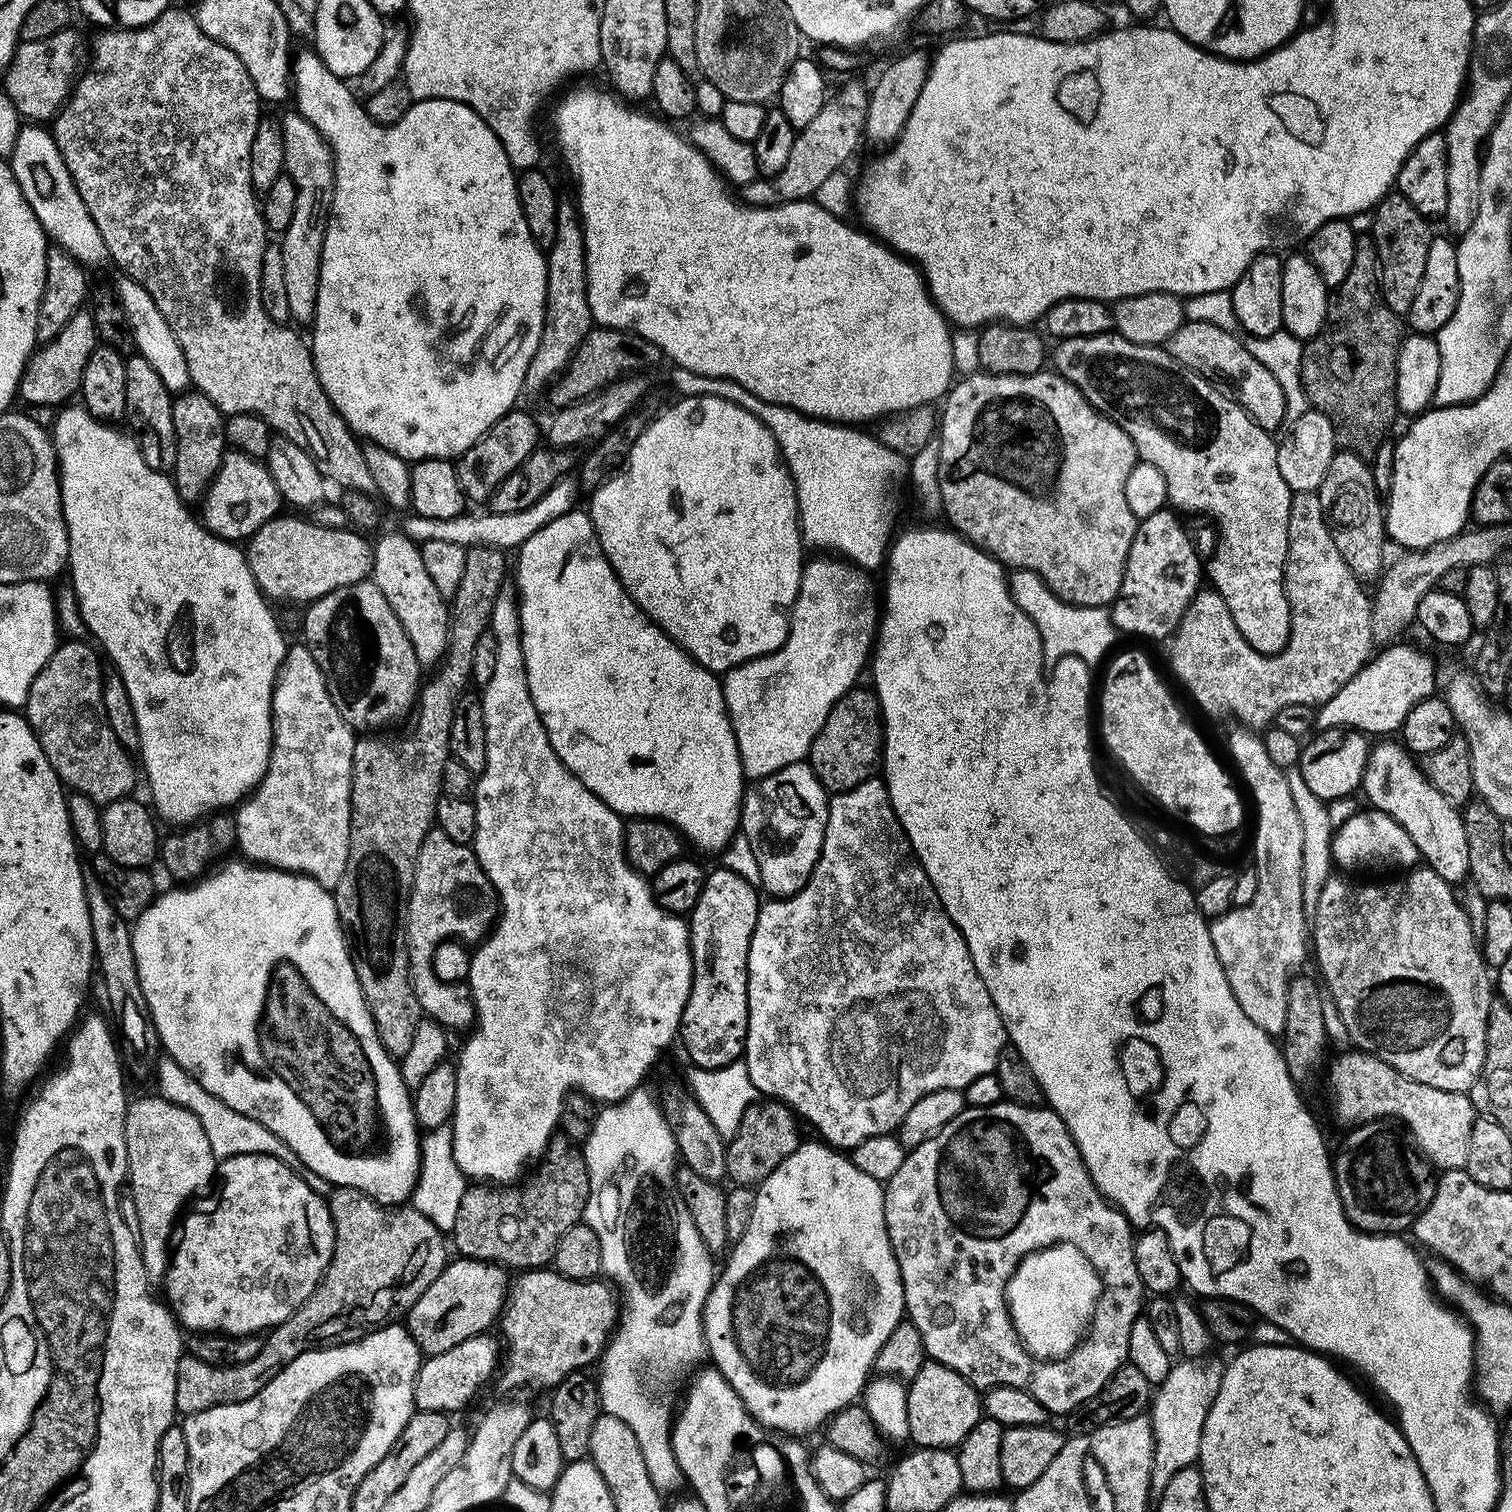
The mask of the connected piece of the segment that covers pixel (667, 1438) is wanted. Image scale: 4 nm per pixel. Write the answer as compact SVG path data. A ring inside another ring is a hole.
M644 1086L635 1088L623 1100L601 1107L596 1119L593 1121L593 1130L587 1140L582 1144L584 1161L590 1174L590 1194L584 1207L582 1220L583 1223L592 1227L594 1234L598 1234L598 1242L602 1242L603 1275L622 1293L622 1311L618 1316L616 1331L612 1333L612 1338L608 1341L604 1355L598 1361L598 1369L600 1368L600 1376L598 1375L600 1407L607 1415L613 1416L614 1418L622 1418L622 1422L626 1422L626 1426L630 1426L630 1430L634 1430L634 1438L638 1438L638 1446L642 1446L642 1458L646 1462L647 1472L650 1473L650 1482L654 1482L654 1486L660 1493L668 1494L668 1492L672 1491L672 1493L675 1493L677 1491L675 1488L679 1484L682 1484L682 1473L678 1462L674 1458L674 1450L672 1449L674 1404L672 1408L670 1401L660 1400L660 1387L663 1384L672 1384L675 1380L682 1379L684 1375L687 1377L701 1363L699 1360L702 1358L705 1359L704 1303L714 1283L714 1268L712 1272L712 1260L714 1260L714 1256L713 1253L706 1250L706 1246L694 1226L694 1218L690 1218L690 1210L677 1189L676 1170L678 1167L678 1158L675 1154L676 1139L673 1136L672 1128L664 1116L661 1105L657 1101L656 1103L652 1101L652 1096L646 1089L647 1087Z

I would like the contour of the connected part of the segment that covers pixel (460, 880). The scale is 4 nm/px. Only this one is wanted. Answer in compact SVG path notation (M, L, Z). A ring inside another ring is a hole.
M429 832L422 842L422 850L418 850L412 895L408 898L408 976L412 979L414 998L418 998L421 1013L445 1030L471 1029L476 1018L476 1005L467 987L447 984L434 974L434 950L447 939L481 943L495 925L498 913L496 890L482 870L475 851L469 845L446 838L444 832Z

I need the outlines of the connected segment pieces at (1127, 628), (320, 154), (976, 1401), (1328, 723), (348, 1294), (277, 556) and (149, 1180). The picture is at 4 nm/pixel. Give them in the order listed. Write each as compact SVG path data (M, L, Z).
M1161 510L1143 517L1137 523L1134 542L1126 558L1120 593L1110 605L1112 625L1117 633L1167 641L1200 591L1202 560L1200 564L1200 556L1179 518L1175 511Z
M303 114L283 118L282 125L285 146L283 171L296 187L294 218L290 218L290 226L282 234L284 242L279 245L286 278L286 294L282 300L283 303L288 303L288 312L297 320L295 323L308 326L316 319L324 232L328 229L328 218L332 210L332 149L328 147L319 130Z
M929 1359L907 1385L906 1418L911 1443L916 1448L955 1449L982 1419L982 1396L962 1374Z
M1393 643L1377 651L1358 670L1358 674L1354 674L1354 678L1350 678L1350 682L1346 682L1346 686L1338 690L1338 694L1331 696L1325 704L1319 705L1315 722L1317 729L1355 728L1357 732L1365 734L1399 733L1406 714L1410 714L1410 710L1414 710L1418 702L1437 691L1435 662L1426 653L1400 643Z
M338 1187L331 1189L327 1202L334 1222L336 1241L324 1277L320 1279L310 1298L306 1298L306 1302L298 1306L298 1310L290 1314L290 1318L286 1318L286 1322L264 1336L262 1350L254 1358L250 1358L250 1362L234 1366L214 1366L202 1362L197 1356L181 1355L176 1379L176 1410L181 1417L193 1416L214 1406L246 1402L254 1398L254 1394L258 1394L258 1390L262 1390L262 1386L266 1386L266 1382L270 1382L283 1368L290 1366L294 1358L309 1352L311 1348L349 1344L377 1328L393 1323L399 1317L396 1315L400 1312L400 1303L404 1300L403 1307L412 1308L424 1288L430 1286L430 1282L434 1282L434 1278L442 1274L445 1264L449 1263L449 1245L446 1243L445 1233L413 1206L385 1206L371 1200L365 1192Z
M278 514L263 524L246 541L248 565L269 601L289 600L307 606L328 592L371 577L373 545L367 535L351 527L323 528L311 519L284 515Z
M159 1094L151 1095L129 1103L124 1133L128 1155L127 1179L130 1188L132 1184L132 1204L136 1207L134 1224L138 1229L140 1254L149 1277L160 1278L170 1263L170 1245L174 1240L172 1227L175 1224L177 1227L185 1211L184 1203L214 1180L218 1172L218 1157L210 1150L202 1122L198 1122L190 1110Z

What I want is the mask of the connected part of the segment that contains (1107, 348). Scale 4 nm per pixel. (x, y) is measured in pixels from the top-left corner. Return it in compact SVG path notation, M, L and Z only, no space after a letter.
M1115 331L1104 332L1100 336L1091 336L1090 338L1066 338L1065 340L1059 341L1055 345L1057 348L1050 352L1050 364L1055 371L1059 372L1062 378L1066 378L1066 382L1070 382L1079 390L1080 393L1086 398L1086 402L1090 402L1092 408L1099 410L1103 416L1110 418L1120 427L1122 430L1126 430L1126 434L1134 442L1136 447L1137 457L1143 463L1149 464L1150 466L1158 466L1158 470L1162 470L1162 478L1166 478L1166 486L1168 487L1168 499L1170 501L1171 507L1173 509L1179 510L1181 513L1184 512L1205 512L1208 516L1213 516L1216 519L1216 528L1220 531L1220 545L1216 548L1216 557L1212 561L1207 561L1206 564L1206 576L1208 576L1212 581L1210 581L1211 587L1222 599L1226 602L1226 606L1230 606L1230 618L1234 618L1234 626L1238 626L1238 630L1242 634L1242 638L1246 638L1246 642L1254 650L1258 650L1263 656L1277 656L1278 653L1288 645L1288 639L1292 633L1292 615L1290 614L1290 606L1288 605L1288 596L1284 592L1284 563L1288 561L1290 555L1290 525L1292 522L1292 498L1294 493L1286 486L1286 478L1282 478L1282 473L1278 470L1278 454L1276 453L1278 444L1277 441L1268 433L1265 428L1259 428L1255 422L1253 422L1248 415L1246 415L1241 408L1236 405L1235 400L1230 396L1224 395L1215 384L1210 384L1208 381L1203 380L1197 372L1191 372L1190 369L1184 368L1176 359L1174 359L1171 354L1165 350L1163 347L1157 346L1152 347L1150 345L1135 345L1134 342L1127 341L1126 338L1120 336Z

